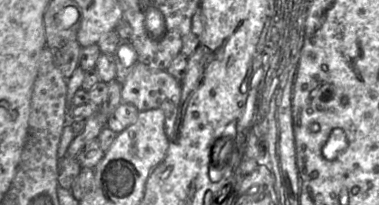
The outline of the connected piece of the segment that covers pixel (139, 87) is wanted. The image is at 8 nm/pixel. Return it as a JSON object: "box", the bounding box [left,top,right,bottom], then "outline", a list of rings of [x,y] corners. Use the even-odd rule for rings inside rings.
{"box":[122,61,182,139],"outline":[[[139,61],[133,66],[122,88],[122,102],[133,104],[139,112],[160,109],[164,113],[165,133],[170,139],[178,118],[182,85],[163,69],[152,69]]]}

